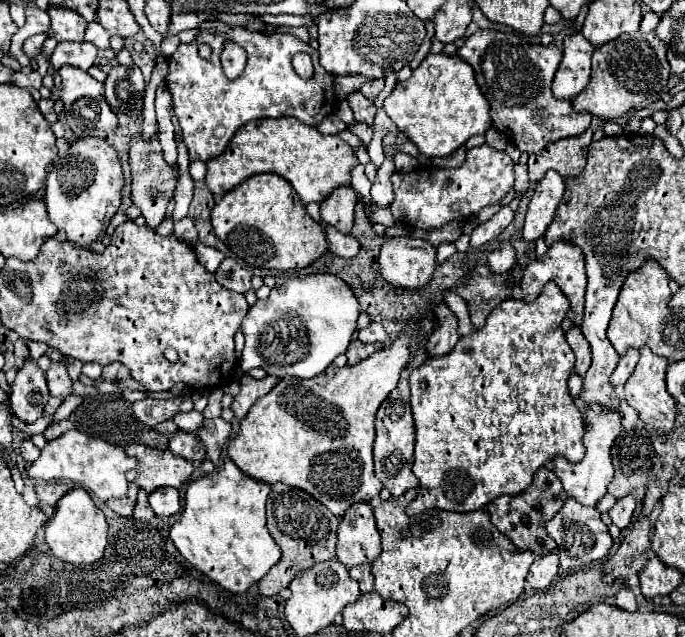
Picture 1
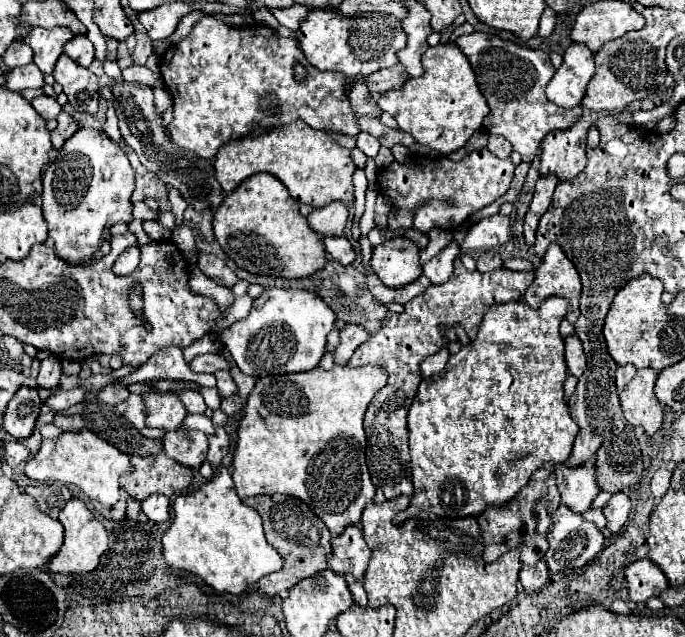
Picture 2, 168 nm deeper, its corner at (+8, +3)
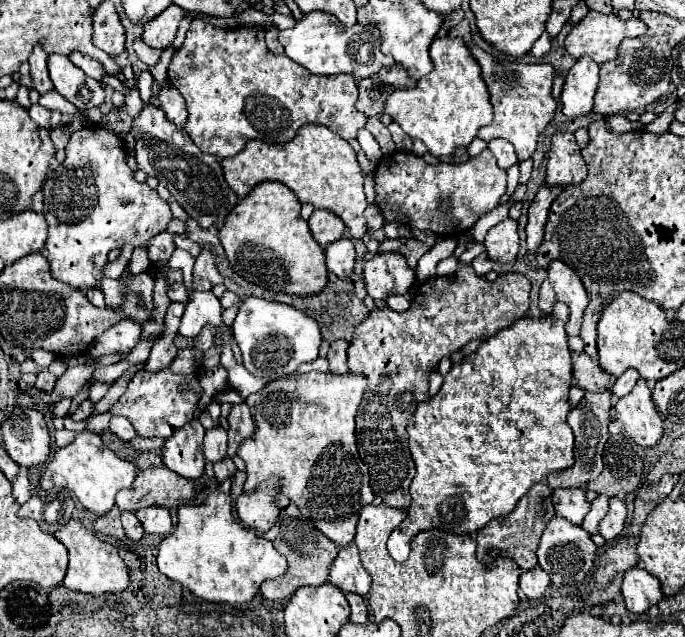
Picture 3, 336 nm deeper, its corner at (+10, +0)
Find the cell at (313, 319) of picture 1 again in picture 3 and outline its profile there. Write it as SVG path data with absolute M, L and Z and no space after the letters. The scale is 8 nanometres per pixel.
M246 298L240 304L232 332L244 356L244 368L258 378L282 378L292 374L300 364L318 358L322 342L316 320L288 304L268 302L262 298Z

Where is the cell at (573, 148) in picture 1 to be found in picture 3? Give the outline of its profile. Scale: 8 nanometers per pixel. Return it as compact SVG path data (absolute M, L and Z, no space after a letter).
M558 132L552 136L550 158L546 166L548 186L576 186L586 178L586 162L574 140L574 134Z

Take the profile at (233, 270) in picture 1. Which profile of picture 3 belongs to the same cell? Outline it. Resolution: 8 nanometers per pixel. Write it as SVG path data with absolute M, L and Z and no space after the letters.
M202 250L200 256L196 258L192 272L192 290L204 292L204 290L212 290L218 284L222 284L222 276L216 268L214 256L208 250Z

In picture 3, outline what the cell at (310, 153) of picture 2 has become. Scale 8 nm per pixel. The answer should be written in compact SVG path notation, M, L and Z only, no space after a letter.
M306 124L298 134L296 140L288 144L264 144L262 140L250 140L242 152L232 158L224 158L222 162L226 182L232 190L244 198L250 194L254 186L266 180L286 184L302 204L312 204L314 208L330 210L346 224L352 238L366 238L366 218L364 210L368 206L364 196L364 176L362 168L356 160L356 152L350 148L346 140L332 134L324 126Z

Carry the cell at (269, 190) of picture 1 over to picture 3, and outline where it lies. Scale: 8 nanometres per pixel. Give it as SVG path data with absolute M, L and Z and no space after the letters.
M268 182L258 184L248 198L242 198L240 204L228 214L228 220L218 232L220 242L226 250L226 256L230 260L230 266L238 276L244 280L268 288L270 292L284 292L294 296L314 296L328 284L328 268L326 268L326 256L324 248L314 240L310 234L308 222L300 218L300 202L296 200L296 194L290 188L284 188L284 184Z

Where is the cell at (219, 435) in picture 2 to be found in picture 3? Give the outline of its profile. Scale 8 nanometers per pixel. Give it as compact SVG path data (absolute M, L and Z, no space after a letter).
M230 458L220 460L220 464L214 464L214 472L216 472L216 480L224 482L224 480L232 480L236 474L236 466Z

